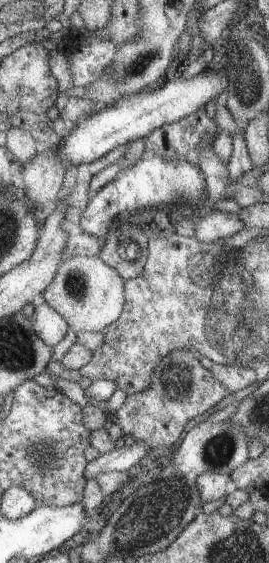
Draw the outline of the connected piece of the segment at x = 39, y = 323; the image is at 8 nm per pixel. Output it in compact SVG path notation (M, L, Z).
M46 302L35 308L30 321L36 335L52 348L65 339L69 328L67 321Z

